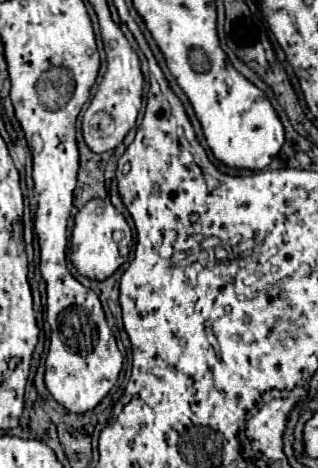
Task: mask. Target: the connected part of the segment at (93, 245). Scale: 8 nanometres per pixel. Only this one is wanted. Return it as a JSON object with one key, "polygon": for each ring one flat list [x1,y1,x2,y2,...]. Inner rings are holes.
{"polygon":[[94,198,76,214,70,242,72,247,70,260,72,260,74,268,90,280,106,280,122,266,124,260,120,256,120,250,127,247,127,244,128,248,129,244,132,244,132,231,126,218,112,206,112,202,108,198,104,198,104,200],[116,230,124,232,124,238,120,242,115,242,112,238,112,234]]}

